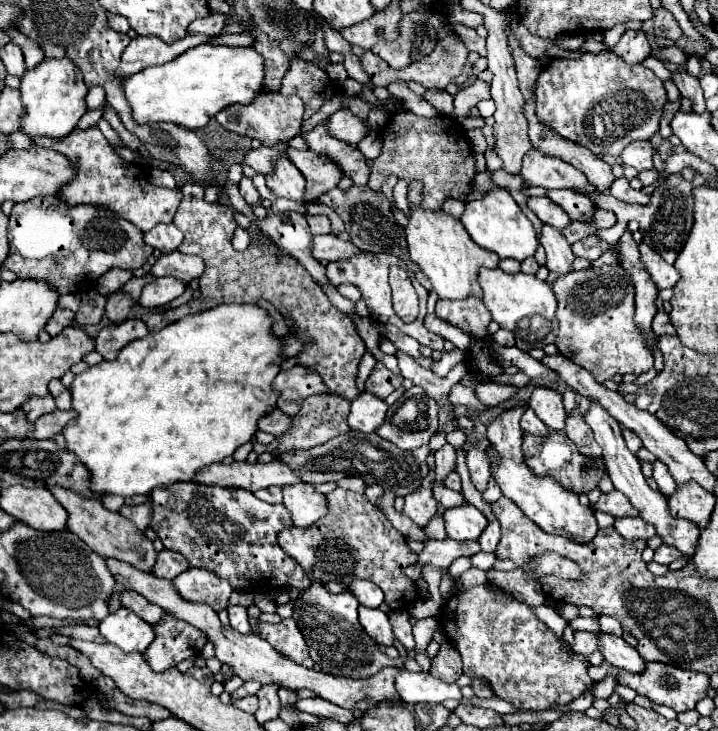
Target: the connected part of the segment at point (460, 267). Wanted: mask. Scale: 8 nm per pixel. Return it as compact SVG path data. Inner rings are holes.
M412 182L408 188L408 200L410 200L410 222L406 226L406 242L410 250L412 262L420 266L420 270L426 274L426 278L432 282L432 290L442 300L464 300L468 296L482 298L482 290L478 284L478 272L480 268L496 268L500 258L476 246L468 232L464 230L462 222L444 214L444 212L428 212L420 208L420 182Z

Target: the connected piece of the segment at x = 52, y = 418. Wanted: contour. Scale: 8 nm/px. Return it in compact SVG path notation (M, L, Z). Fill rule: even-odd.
M54 410L44 416L40 416L34 422L34 430L28 432L28 438L54 438L54 434L62 432L62 428L68 424L70 418L76 418L74 410Z

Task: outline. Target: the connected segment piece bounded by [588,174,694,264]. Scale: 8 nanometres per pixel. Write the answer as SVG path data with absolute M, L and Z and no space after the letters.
M670 174L668 178L660 180L658 190L652 194L652 202L648 206L638 206L638 204L626 204L616 200L613 196L604 196L604 194L588 194L592 202L600 209L612 210L616 214L617 222L609 229L599 230L596 235L611 246L616 246L625 227L625 217L633 218L640 222L640 232L642 232L642 242L646 242L654 252L658 252L668 264L674 264L678 254L682 252L686 238L692 228L692 208L694 200L690 196L692 192L692 182L684 180L680 174Z

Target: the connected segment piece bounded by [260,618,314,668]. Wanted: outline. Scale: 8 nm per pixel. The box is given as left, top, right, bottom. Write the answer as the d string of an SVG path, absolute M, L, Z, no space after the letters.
M286 618L280 620L278 624L260 624L260 636L264 640L268 640L278 652L282 652L284 656L288 656L290 660L312 668L312 660L308 656L308 646L304 642L304 636L300 634L300 628L296 626L294 618Z

